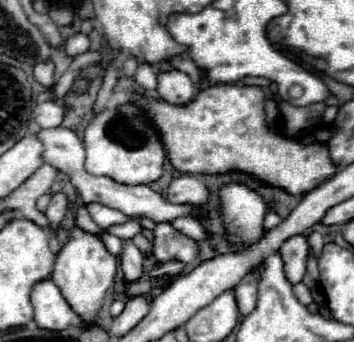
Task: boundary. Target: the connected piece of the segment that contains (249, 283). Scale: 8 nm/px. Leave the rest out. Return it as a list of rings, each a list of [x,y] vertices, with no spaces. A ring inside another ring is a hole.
[[[249,273],[241,279],[241,283],[235,287],[235,297],[237,297],[241,315],[249,315],[255,309],[255,305],[257,305],[257,277],[253,277],[253,273]]]

